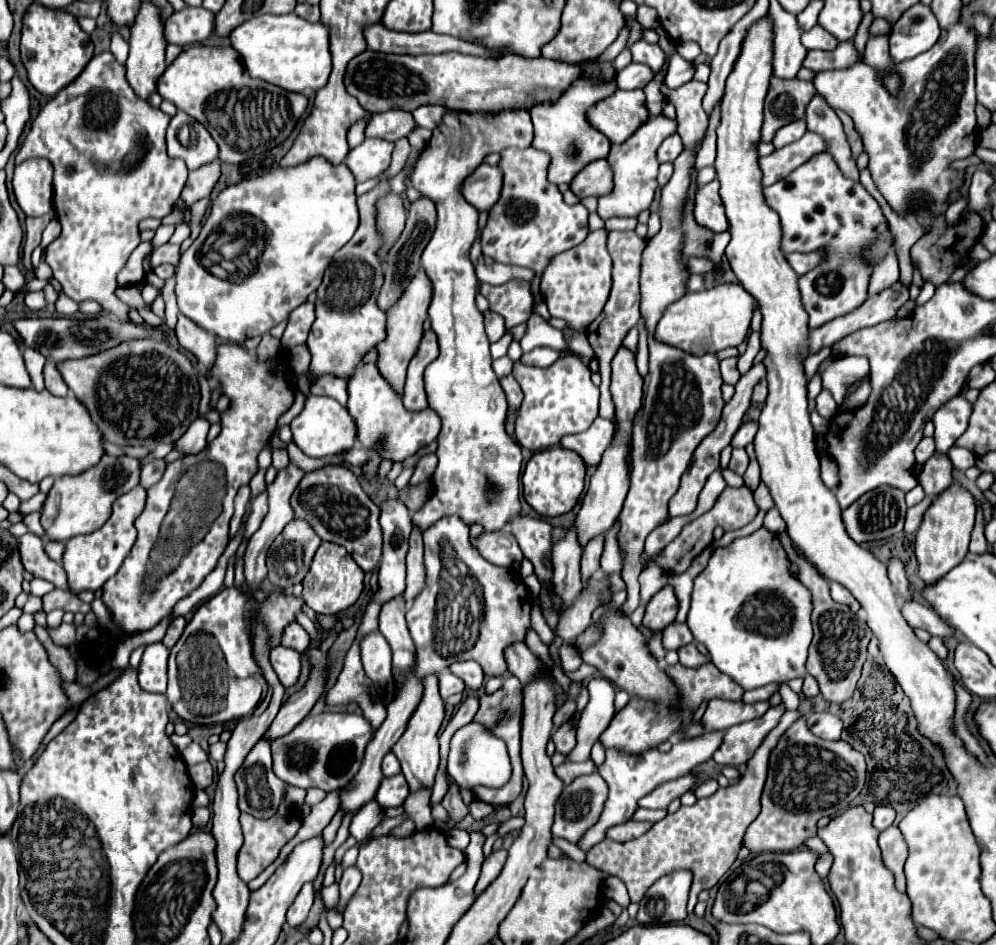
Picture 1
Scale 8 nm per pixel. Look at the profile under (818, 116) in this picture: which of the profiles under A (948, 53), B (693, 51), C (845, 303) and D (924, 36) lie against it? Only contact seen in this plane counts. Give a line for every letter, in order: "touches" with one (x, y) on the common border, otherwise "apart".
A: touches (826, 101)
B: apart
C: touches (840, 167)
D: apart

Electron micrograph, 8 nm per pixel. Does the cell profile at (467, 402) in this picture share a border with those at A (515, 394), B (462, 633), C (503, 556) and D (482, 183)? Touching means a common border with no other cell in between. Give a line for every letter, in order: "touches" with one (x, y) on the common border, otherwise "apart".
A: touches (505, 397)
B: touches (449, 516)
C: touches (495, 530)
D: touches (462, 193)

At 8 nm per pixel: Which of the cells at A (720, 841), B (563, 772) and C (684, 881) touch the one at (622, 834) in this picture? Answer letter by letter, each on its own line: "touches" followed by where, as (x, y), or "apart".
A: touches (629, 840)
B: apart
C: apart

